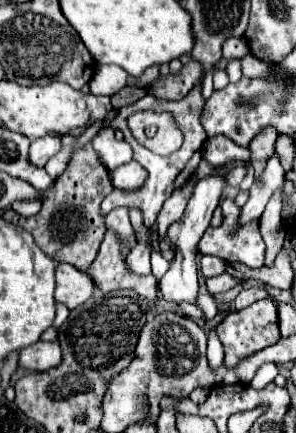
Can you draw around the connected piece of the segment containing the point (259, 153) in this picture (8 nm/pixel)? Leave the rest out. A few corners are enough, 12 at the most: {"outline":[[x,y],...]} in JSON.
{"outline":[[262,128],[250,142],[250,164],[256,180],[274,154],[278,132]]}

